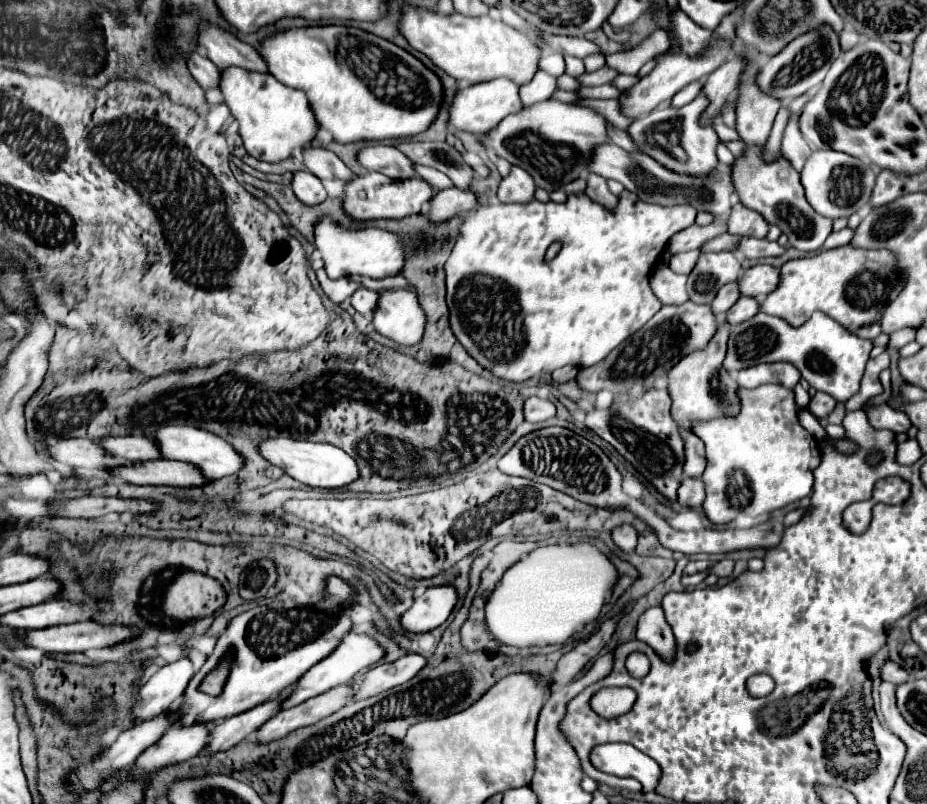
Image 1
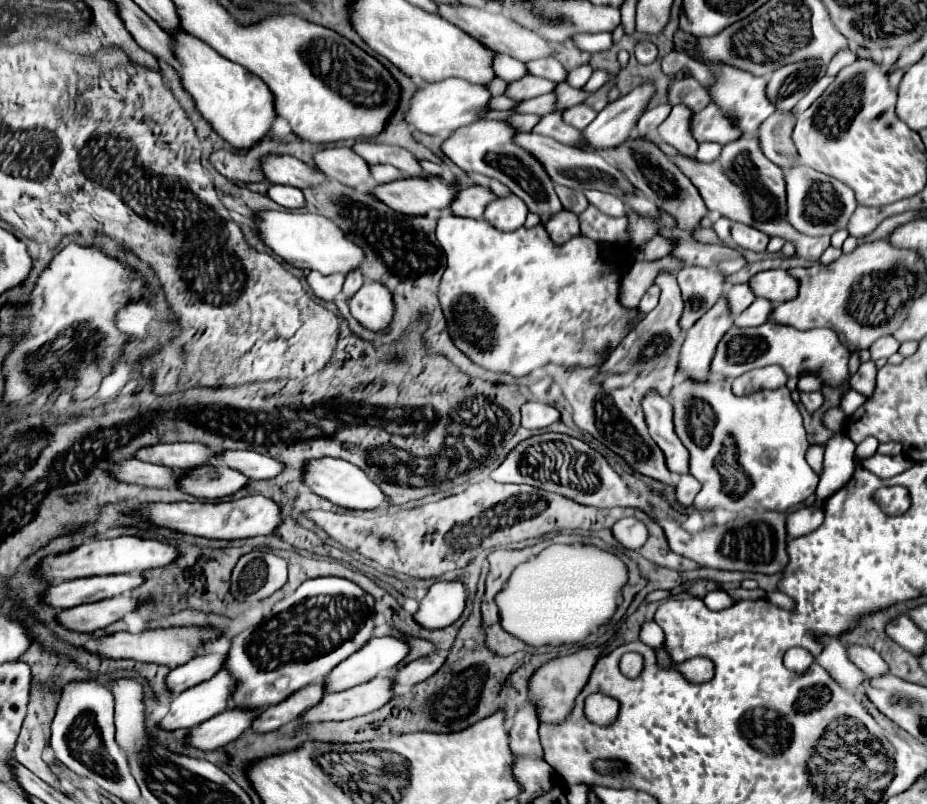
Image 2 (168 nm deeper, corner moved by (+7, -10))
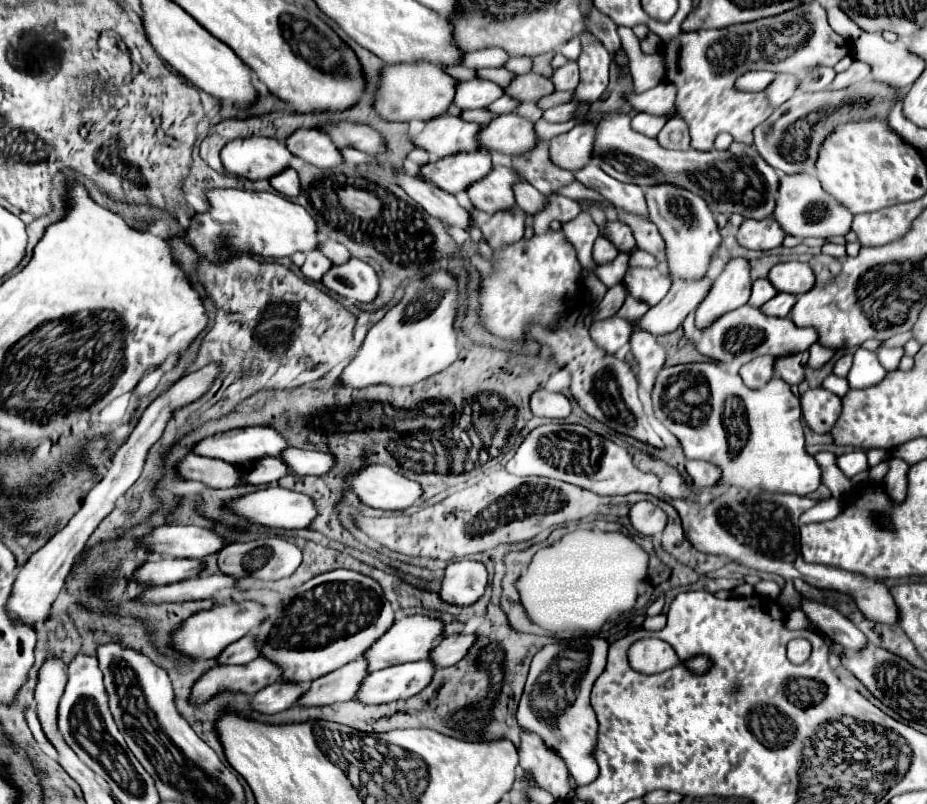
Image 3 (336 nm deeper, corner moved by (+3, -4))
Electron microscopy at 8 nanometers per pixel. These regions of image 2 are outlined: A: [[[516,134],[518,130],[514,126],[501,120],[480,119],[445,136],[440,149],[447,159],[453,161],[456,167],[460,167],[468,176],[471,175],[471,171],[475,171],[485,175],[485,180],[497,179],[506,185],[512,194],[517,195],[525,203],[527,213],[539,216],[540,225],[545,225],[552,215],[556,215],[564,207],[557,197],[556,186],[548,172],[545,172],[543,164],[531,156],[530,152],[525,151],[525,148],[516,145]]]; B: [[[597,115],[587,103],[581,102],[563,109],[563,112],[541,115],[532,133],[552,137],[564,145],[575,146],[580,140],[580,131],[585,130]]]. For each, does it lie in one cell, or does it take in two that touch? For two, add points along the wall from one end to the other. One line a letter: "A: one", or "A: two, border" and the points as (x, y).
A: one
B: two, border (561, 112), (562, 120), (579, 131)

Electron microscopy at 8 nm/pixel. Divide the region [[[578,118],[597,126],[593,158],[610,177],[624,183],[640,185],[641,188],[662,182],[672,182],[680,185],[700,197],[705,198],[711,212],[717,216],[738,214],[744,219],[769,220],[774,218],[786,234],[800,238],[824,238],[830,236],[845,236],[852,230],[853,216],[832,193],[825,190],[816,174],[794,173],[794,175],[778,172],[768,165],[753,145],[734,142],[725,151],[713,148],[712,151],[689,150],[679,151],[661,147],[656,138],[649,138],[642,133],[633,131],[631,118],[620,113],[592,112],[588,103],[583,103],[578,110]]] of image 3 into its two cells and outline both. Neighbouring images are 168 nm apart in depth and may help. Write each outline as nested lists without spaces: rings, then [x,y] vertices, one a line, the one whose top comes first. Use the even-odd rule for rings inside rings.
[[[583,103],[577,117],[597,126],[593,158],[610,177],[641,188],[672,182],[704,197],[717,216],[738,214],[744,219],[774,218],[780,184],[778,170],[769,166],[753,145],[734,142],[725,151],[713,148],[707,153],[692,148],[672,150],[661,147],[656,138],[633,131],[628,115],[592,112],[588,103]]]
[[[778,172],[780,184],[774,211],[774,220],[779,223],[786,234],[800,238],[824,238],[845,236],[852,230],[853,216],[832,193],[825,190],[816,174]]]

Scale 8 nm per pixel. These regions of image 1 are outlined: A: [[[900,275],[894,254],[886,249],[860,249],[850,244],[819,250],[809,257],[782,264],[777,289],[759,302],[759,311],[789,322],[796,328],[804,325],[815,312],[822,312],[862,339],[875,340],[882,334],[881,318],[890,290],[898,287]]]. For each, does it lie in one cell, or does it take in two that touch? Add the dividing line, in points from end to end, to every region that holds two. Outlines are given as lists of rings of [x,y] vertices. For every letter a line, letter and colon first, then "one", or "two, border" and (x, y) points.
A: one

